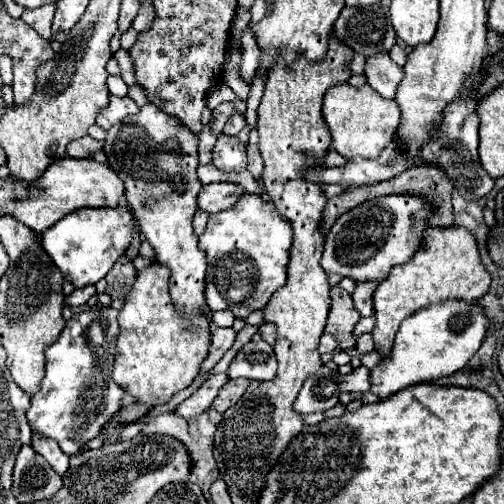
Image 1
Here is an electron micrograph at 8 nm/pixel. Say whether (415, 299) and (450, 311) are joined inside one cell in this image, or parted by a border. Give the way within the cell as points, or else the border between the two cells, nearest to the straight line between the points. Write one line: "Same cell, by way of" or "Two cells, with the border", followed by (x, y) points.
Two cells, with the border (392, 349), (394, 338), (400, 329), (401, 323), (406, 318), (416, 314), (416, 312), (450, 300), (457, 300), (459, 303), (468, 304), (479, 303)

